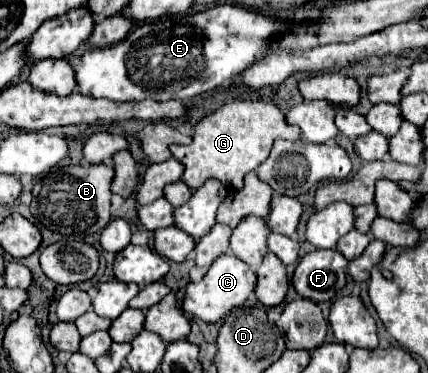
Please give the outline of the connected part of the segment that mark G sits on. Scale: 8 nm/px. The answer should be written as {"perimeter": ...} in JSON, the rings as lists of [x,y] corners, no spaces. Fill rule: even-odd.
{"perimeter":[[[232,100],[220,106],[216,112],[200,118],[194,124],[192,142],[186,146],[172,144],[172,156],[184,164],[182,180],[192,190],[202,186],[208,176],[218,178],[226,188],[240,190],[244,182],[244,174],[252,172],[268,158],[270,146],[276,138],[284,140],[298,140],[300,130],[284,120],[284,112],[278,110],[274,104],[262,104],[258,100]]]}

